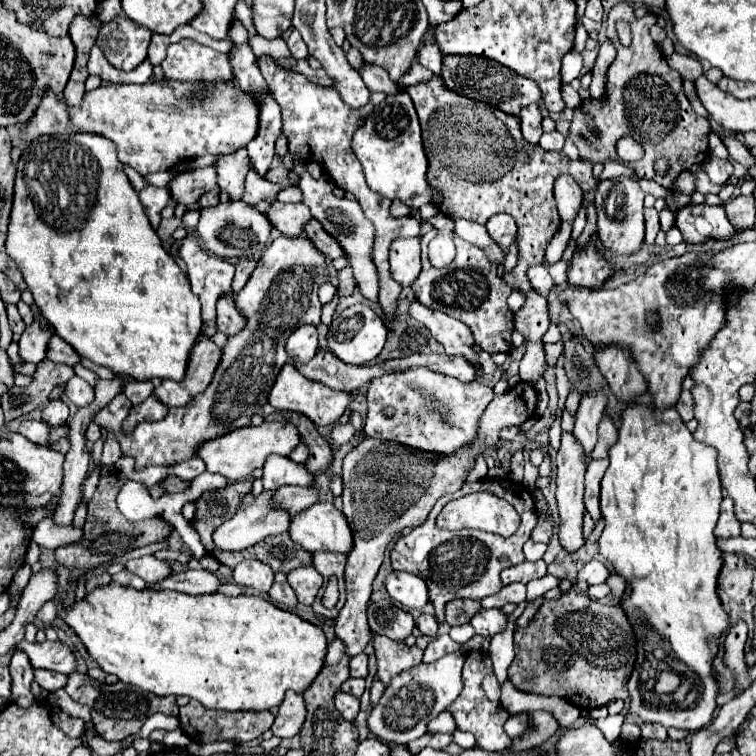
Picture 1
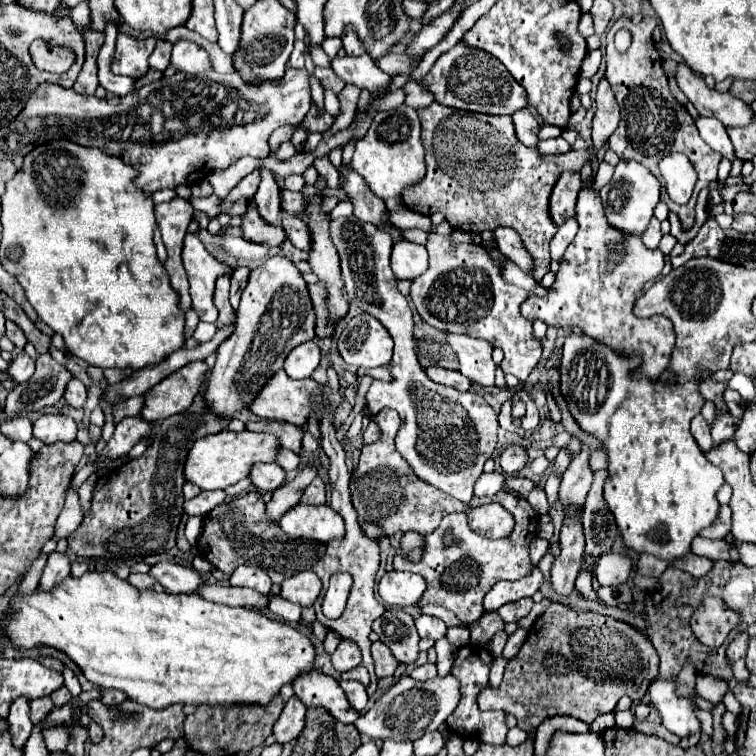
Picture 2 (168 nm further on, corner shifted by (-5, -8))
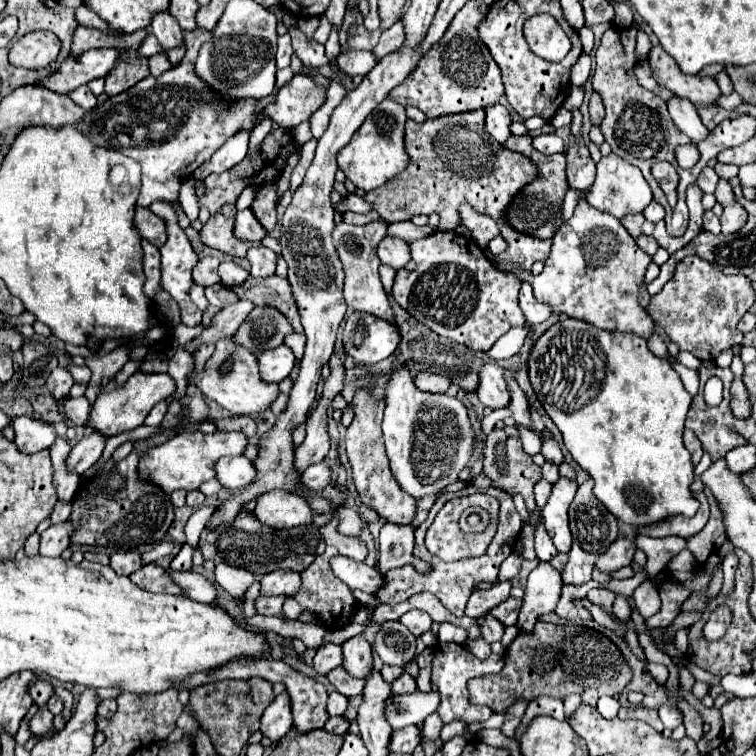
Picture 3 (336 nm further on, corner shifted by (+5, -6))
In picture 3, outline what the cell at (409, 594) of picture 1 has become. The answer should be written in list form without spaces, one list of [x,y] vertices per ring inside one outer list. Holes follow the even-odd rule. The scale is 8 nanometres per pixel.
[[[336,556],[330,560],[330,566],[332,566],[332,572],[342,582],[346,582],[350,588],[362,590],[366,594],[378,594],[382,584],[386,584],[380,570],[370,568],[364,562],[352,562],[350,558]]]

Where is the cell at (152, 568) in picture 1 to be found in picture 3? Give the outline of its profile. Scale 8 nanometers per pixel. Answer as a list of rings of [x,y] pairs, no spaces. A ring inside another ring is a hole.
[[[172,568],[166,570],[168,576],[172,578],[174,584],[178,584],[184,594],[190,598],[190,600],[196,600],[196,602],[214,602],[216,598],[216,590],[214,586],[206,580],[206,576],[194,572],[194,570],[184,570],[184,572],[172,572]]]

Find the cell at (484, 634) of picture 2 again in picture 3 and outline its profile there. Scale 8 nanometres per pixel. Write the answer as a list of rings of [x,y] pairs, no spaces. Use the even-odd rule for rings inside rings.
[[[486,614],[484,624],[480,626],[480,632],[482,632],[482,638],[484,638],[488,644],[492,644],[492,642],[496,642],[496,640],[502,638],[502,634],[504,634],[504,624],[500,624],[492,614]]]

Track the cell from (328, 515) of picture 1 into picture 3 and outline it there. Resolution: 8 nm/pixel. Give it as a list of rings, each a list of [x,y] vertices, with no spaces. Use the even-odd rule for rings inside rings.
[[[270,490],[258,498],[254,508],[256,518],[262,524],[272,528],[294,528],[312,524],[314,512],[310,512],[310,504],[296,494],[286,490]]]

